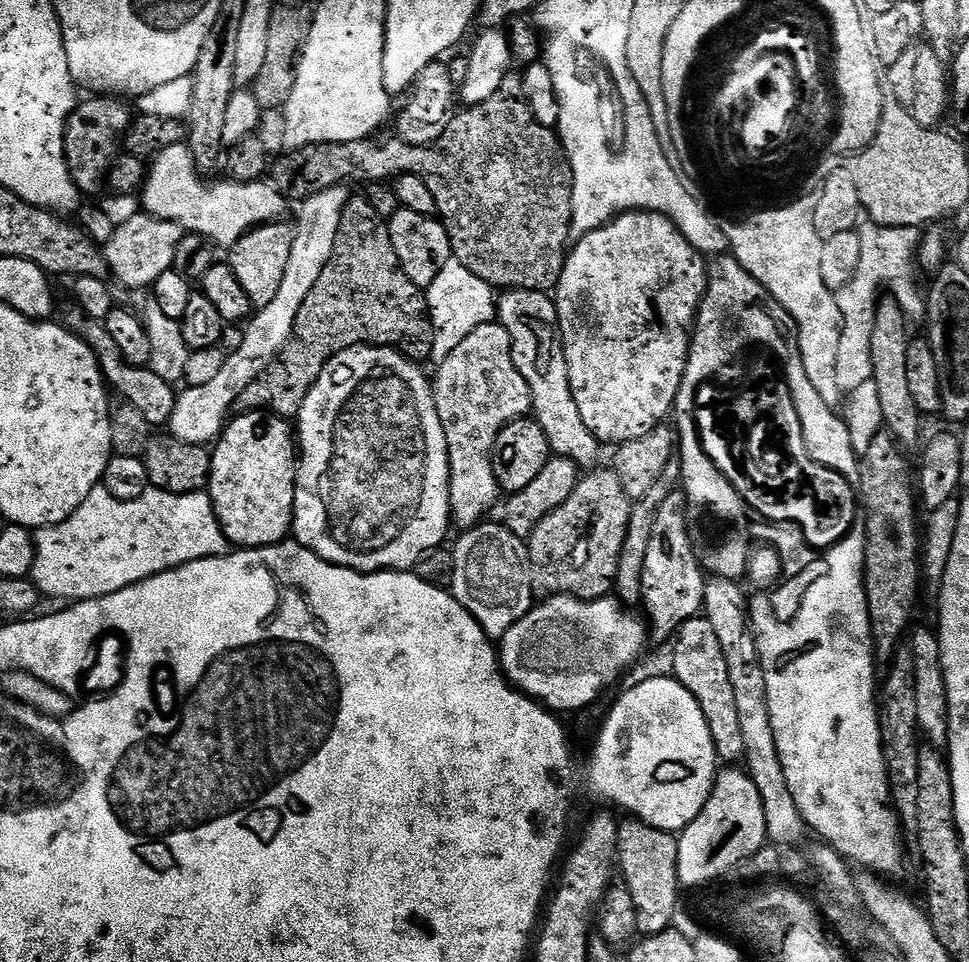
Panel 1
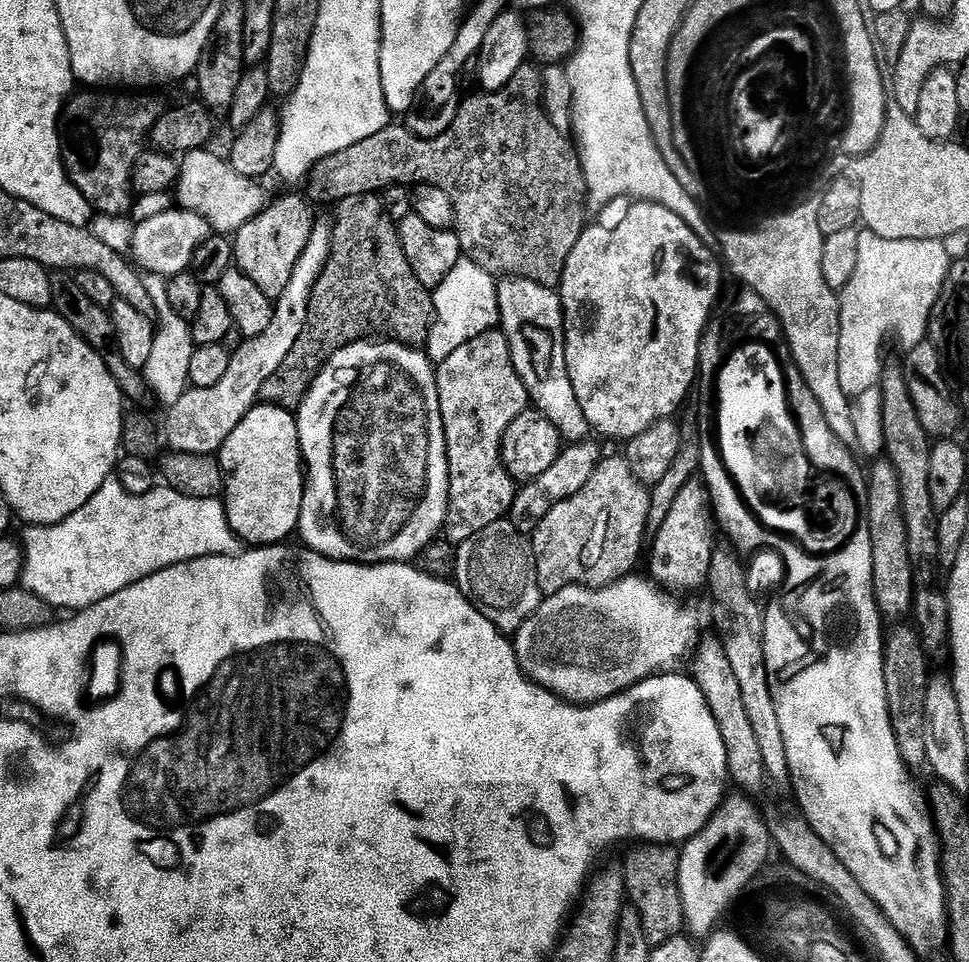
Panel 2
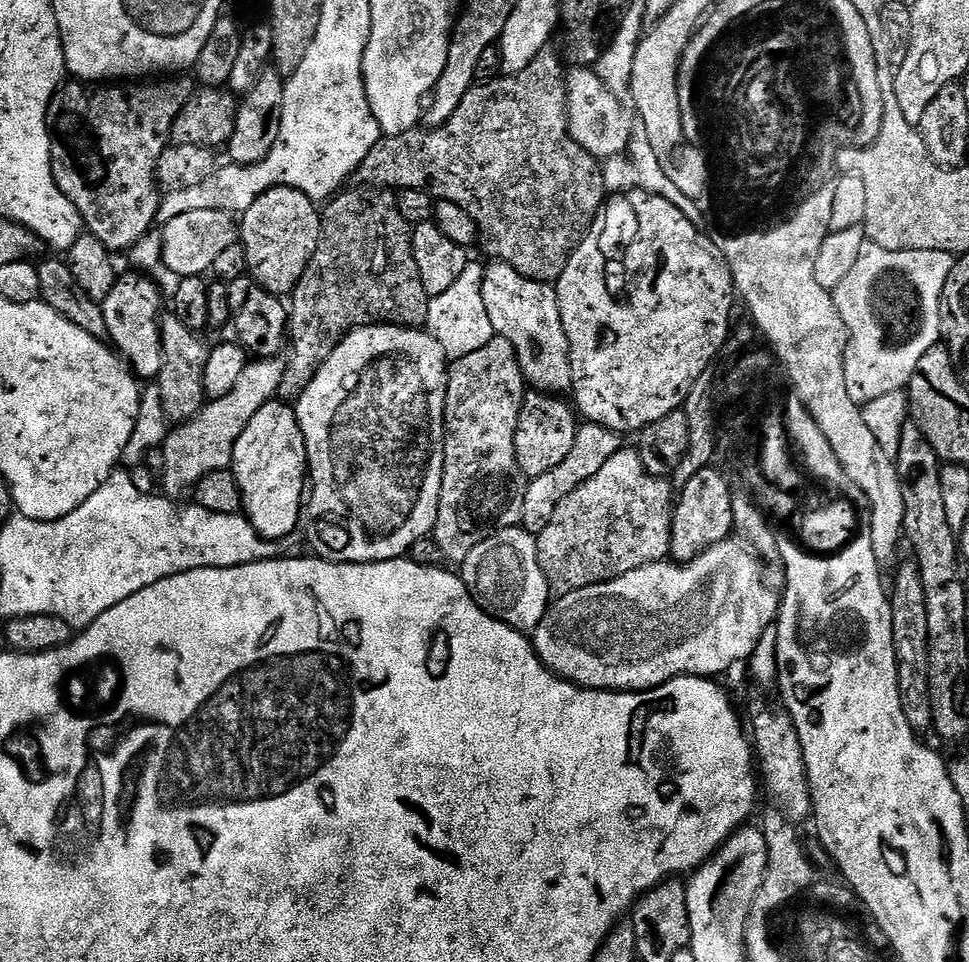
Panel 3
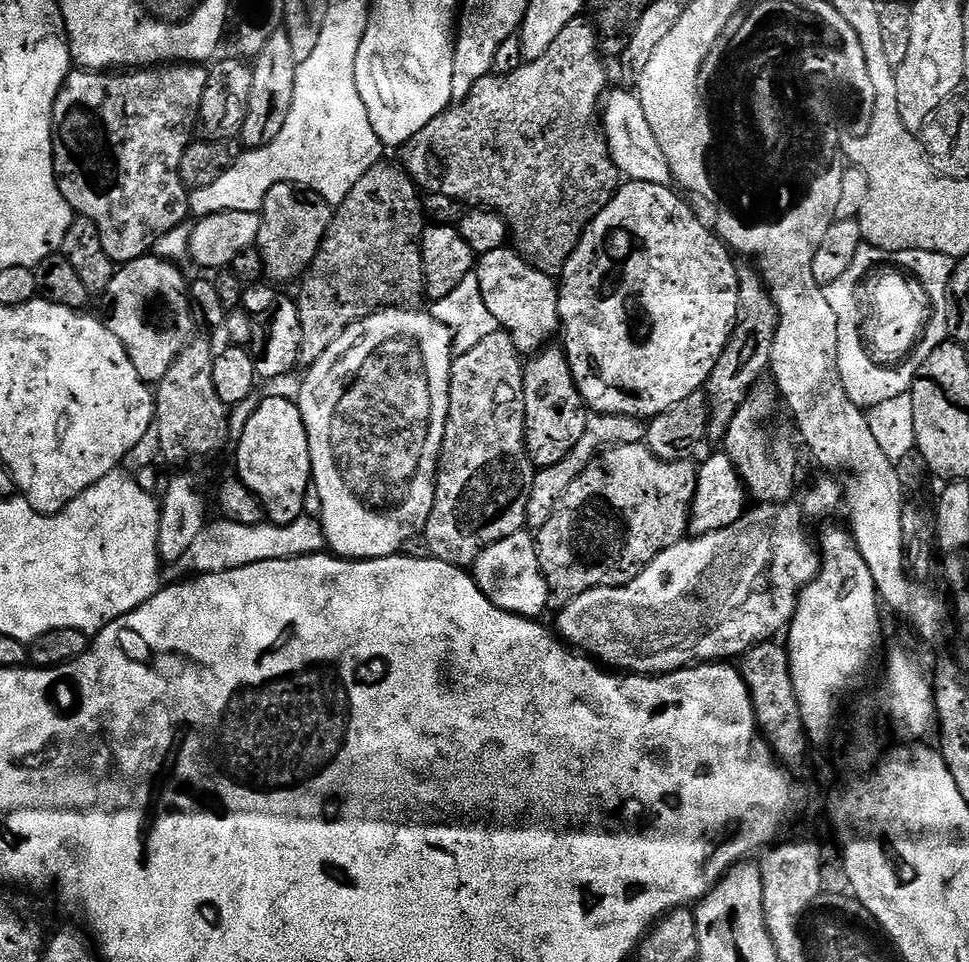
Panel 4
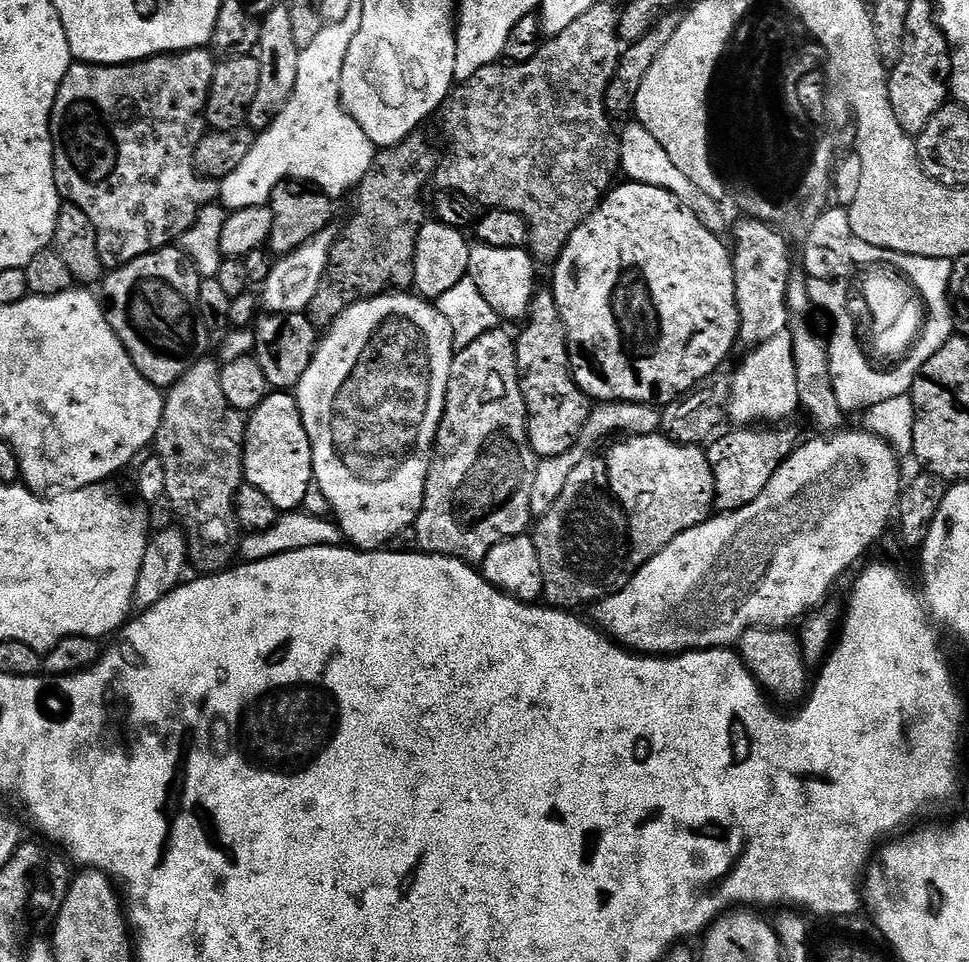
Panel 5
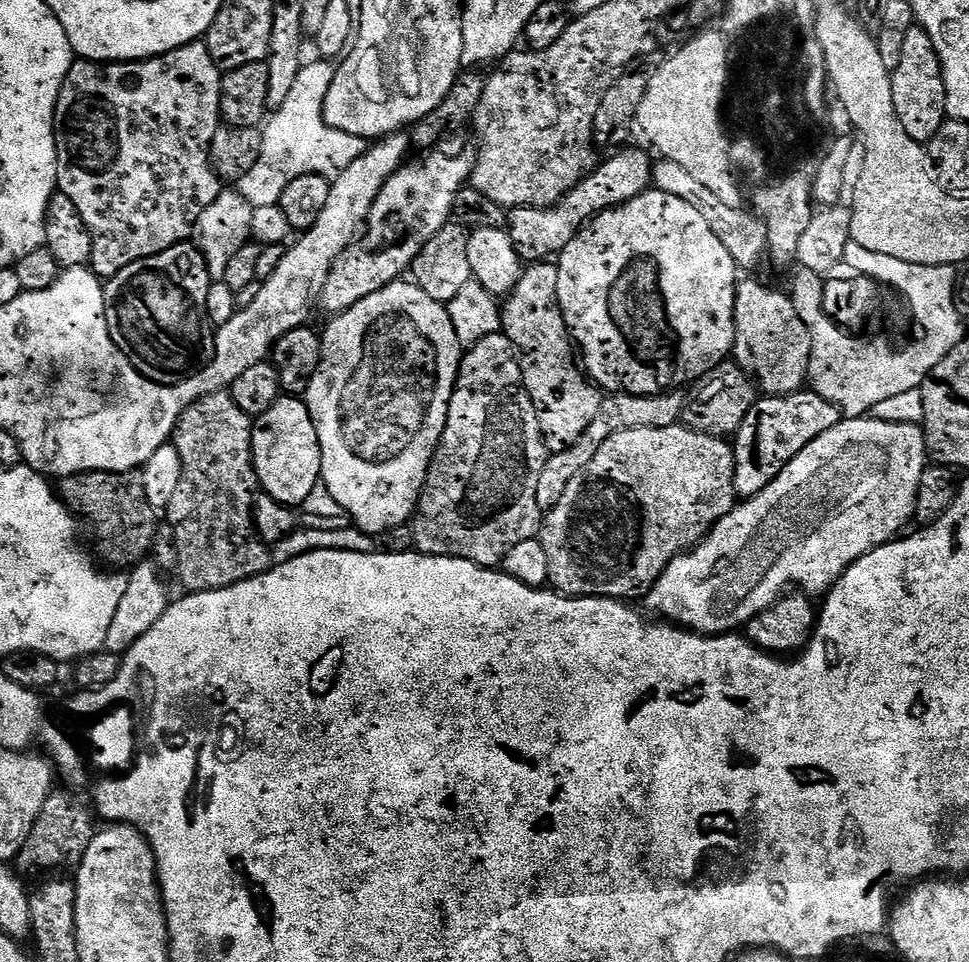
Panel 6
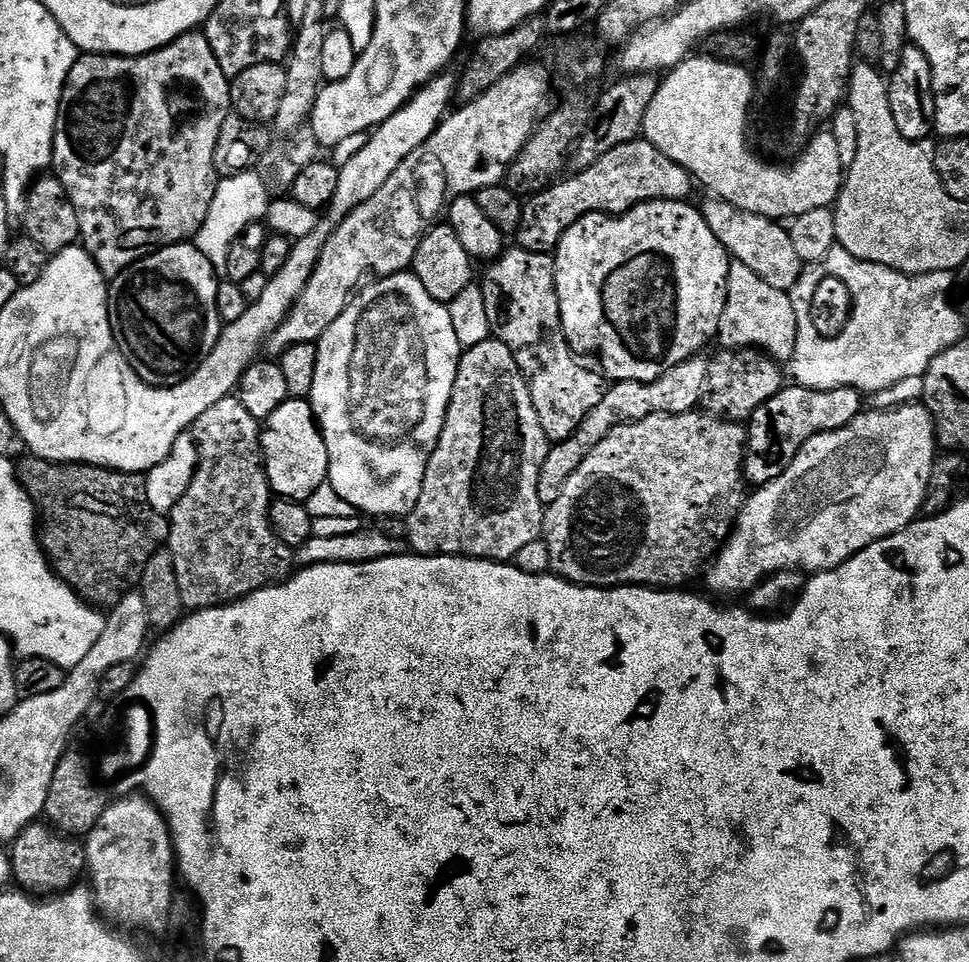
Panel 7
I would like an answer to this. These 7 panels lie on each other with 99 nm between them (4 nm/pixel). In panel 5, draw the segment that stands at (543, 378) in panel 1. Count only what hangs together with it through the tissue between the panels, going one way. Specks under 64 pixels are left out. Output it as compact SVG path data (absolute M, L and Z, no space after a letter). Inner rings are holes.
M473 243L470 247L470 262L468 263L468 276L478 286L482 298L486 298L493 310L497 312L499 319L520 320L532 311L532 299L536 297L538 285L536 285L537 261L527 247L502 250L498 246Z

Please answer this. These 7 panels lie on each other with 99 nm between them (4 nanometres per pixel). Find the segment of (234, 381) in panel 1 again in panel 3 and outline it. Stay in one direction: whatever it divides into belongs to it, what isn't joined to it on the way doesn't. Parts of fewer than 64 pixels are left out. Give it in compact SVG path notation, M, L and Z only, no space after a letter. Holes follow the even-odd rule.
M280 358L253 359L246 366L246 370L242 370L238 382L234 385L234 390L230 390L230 394L226 394L226 398L208 400L197 416L187 422L177 423L169 431L162 445L165 454L165 474L162 479L163 495L169 498L184 496L187 492L189 495L195 489L197 482L206 478L206 474L214 474L223 468L231 469L234 446L238 442L238 438L242 438L242 430L246 430L250 418L254 418L254 414L258 414L258 410L262 410L262 406L269 404L279 393L284 366L285 361Z

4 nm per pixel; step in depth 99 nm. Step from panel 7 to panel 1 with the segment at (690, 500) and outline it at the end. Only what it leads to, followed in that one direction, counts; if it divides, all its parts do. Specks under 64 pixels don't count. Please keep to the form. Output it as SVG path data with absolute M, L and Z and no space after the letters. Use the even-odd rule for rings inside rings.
M591 471L576 485L576 492L558 506L527 537L532 559L532 582L541 597L576 596L602 600L613 591L622 544L632 514L633 501L624 492L615 471Z

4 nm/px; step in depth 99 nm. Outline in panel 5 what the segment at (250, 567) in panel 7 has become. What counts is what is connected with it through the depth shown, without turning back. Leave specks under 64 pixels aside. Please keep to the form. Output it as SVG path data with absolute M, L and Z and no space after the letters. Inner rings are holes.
M215 359L199 360L178 382L167 389L164 398L164 413L154 441L155 455L159 456L166 470L166 490L173 502L179 527L188 539L188 558L193 569L200 574L215 574L225 571L237 559L242 539L240 519L236 517L236 495L246 482L244 478L244 429L245 413L234 410L222 394L220 381L221 365Z

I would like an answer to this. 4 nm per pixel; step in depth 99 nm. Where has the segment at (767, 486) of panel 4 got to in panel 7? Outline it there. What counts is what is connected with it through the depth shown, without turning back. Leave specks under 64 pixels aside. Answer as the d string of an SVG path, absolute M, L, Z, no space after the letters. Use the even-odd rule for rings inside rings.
M735 262L729 263L726 306L722 310L722 322L718 322L716 335L721 349L755 348L777 362L791 361L798 338L798 318L794 314L791 295L774 290L774 286L754 274L754 270Z

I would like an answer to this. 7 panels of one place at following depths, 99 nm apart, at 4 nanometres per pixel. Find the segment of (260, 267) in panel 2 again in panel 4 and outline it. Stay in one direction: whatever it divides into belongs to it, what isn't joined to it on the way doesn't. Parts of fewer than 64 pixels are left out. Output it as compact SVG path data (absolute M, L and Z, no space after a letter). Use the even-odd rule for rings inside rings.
M275 184L268 191L264 199L264 206L259 211L260 229L254 246L262 254L264 275L269 281L292 279L295 281L303 277L308 267L311 266L312 259L318 254L320 243L324 241L324 235L328 233L333 211L333 205L326 203L319 194L294 184Z

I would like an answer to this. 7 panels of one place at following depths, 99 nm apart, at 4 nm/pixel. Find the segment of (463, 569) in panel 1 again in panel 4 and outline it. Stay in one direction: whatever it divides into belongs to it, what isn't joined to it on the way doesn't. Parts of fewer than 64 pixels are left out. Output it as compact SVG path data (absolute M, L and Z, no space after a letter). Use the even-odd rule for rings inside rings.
M521 530L510 534L510 538L502 538L494 542L482 554L478 554L475 564L470 569L470 575L477 586L502 610L515 616L540 618L547 608L550 608L546 578L540 569L536 541L533 533Z

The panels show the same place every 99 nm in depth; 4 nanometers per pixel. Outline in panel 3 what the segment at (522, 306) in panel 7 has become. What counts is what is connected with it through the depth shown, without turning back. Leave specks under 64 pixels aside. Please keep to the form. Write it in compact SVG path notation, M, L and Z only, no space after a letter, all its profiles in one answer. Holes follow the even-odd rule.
M525 391L522 410L518 414L518 430L514 434L514 454L520 467L519 475L531 478L546 474L554 470L554 466L559 466L566 454L570 454L576 437L578 416L573 405L565 400L551 392Z

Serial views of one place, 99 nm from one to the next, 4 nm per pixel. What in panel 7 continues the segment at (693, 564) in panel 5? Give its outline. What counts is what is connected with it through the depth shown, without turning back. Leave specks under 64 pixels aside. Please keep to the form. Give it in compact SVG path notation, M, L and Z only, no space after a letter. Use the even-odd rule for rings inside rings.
M920 402L905 404L902 408L864 410L854 418L854 422L850 422L845 428L839 428L833 432L823 432L814 438L810 438L810 442L806 442L806 446L802 446L802 450L798 450L794 462L790 462L790 466L781 476L774 478L768 484L757 487L753 491L756 493L753 496L751 493L747 497L744 508L740 511L740 517L736 520L736 527L732 530L732 535L728 537L727 542L724 543L724 547L720 549L715 559L707 565L706 577L708 576L709 588L707 591L716 598L740 595L740 597L743 597L776 572L799 570L805 574L815 574L818 572L832 572L836 568L841 568L846 561L854 558L854 554L866 550L866 546L900 532L906 525L911 524L913 520L921 515L924 502L928 498L928 490L933 487L932 471L934 470L937 455L936 423L933 422L927 408Z

